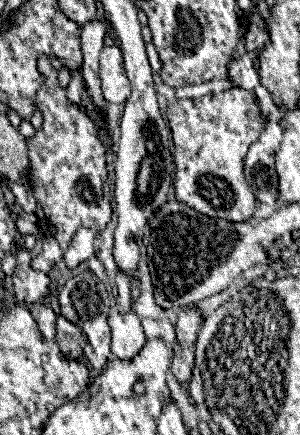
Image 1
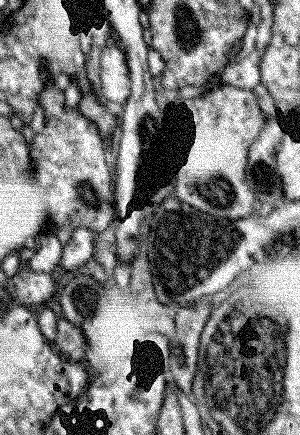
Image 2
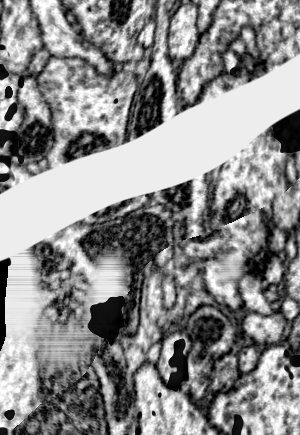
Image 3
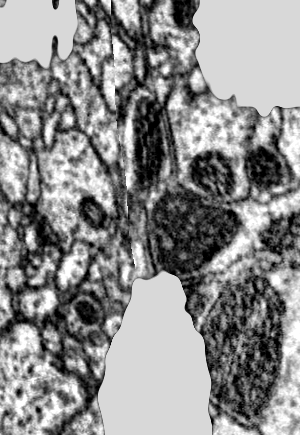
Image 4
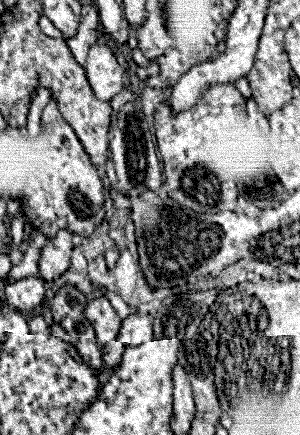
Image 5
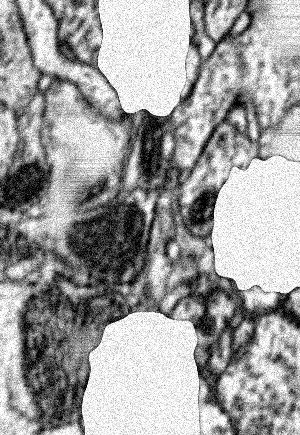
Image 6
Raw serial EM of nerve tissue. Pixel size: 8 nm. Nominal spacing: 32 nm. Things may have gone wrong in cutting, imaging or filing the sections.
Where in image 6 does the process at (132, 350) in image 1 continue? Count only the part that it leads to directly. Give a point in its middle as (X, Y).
(189, 310)

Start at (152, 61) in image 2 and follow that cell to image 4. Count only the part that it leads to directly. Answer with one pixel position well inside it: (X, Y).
(155, 55)

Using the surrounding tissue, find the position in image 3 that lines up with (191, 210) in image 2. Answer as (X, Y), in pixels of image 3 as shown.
(131, 216)

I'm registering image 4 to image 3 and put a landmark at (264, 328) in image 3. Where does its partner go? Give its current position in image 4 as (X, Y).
(37, 300)

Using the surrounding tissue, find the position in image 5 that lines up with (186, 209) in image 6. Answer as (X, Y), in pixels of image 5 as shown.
(99, 209)

